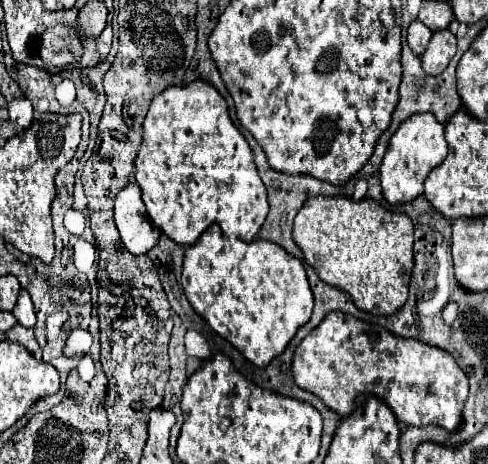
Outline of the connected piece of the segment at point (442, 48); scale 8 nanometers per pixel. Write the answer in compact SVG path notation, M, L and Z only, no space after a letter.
M449 30L433 32L427 50L423 52L423 70L431 76L443 72L457 52L457 38Z

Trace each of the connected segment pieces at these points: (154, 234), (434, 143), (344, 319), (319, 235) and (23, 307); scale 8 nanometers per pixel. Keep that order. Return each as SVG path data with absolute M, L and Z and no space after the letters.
M127 184L117 194L113 214L121 240L131 254L147 254L157 244L161 232L147 216L141 200L141 188L137 184Z
M431 114L411 116L407 124L399 126L399 132L391 138L391 144L385 152L383 164L379 168L383 196L389 204L405 204L423 194L423 182L427 174L439 166L447 156L447 142L443 134L443 126Z
M329 312L323 322L309 336L305 336L305 340L295 348L291 372L299 388L315 394L327 408L331 408L339 416L349 416L353 412L355 398L359 394L373 394L393 410L399 422L405 422L407 426L435 424L447 432L453 432L459 426L461 410L469 392L467 376L449 352L413 338L391 336L391 332L387 332L385 328L367 324L343 312Z
M315 196L307 200L295 216L293 240L301 248L305 260L315 268L317 276L325 284L347 292L357 308L375 316L389 316L405 304L413 270L413 224L407 214L393 214L369 198L355 202L345 196Z
M21 288L19 290L19 298L17 298L17 304L13 308L13 314L17 318L17 322L25 328L33 328L35 326L35 310L33 310L33 302L29 298L29 294Z

